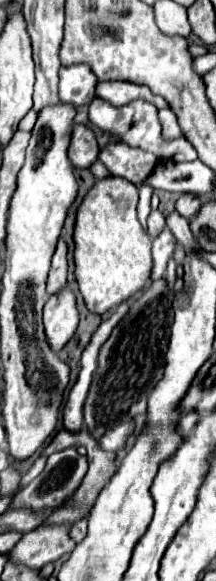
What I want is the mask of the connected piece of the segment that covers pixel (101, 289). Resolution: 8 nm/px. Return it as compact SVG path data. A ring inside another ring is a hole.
M104 178L94 184L78 208L74 228L76 280L90 312L102 316L150 284L152 240L136 218L138 188L122 178Z

